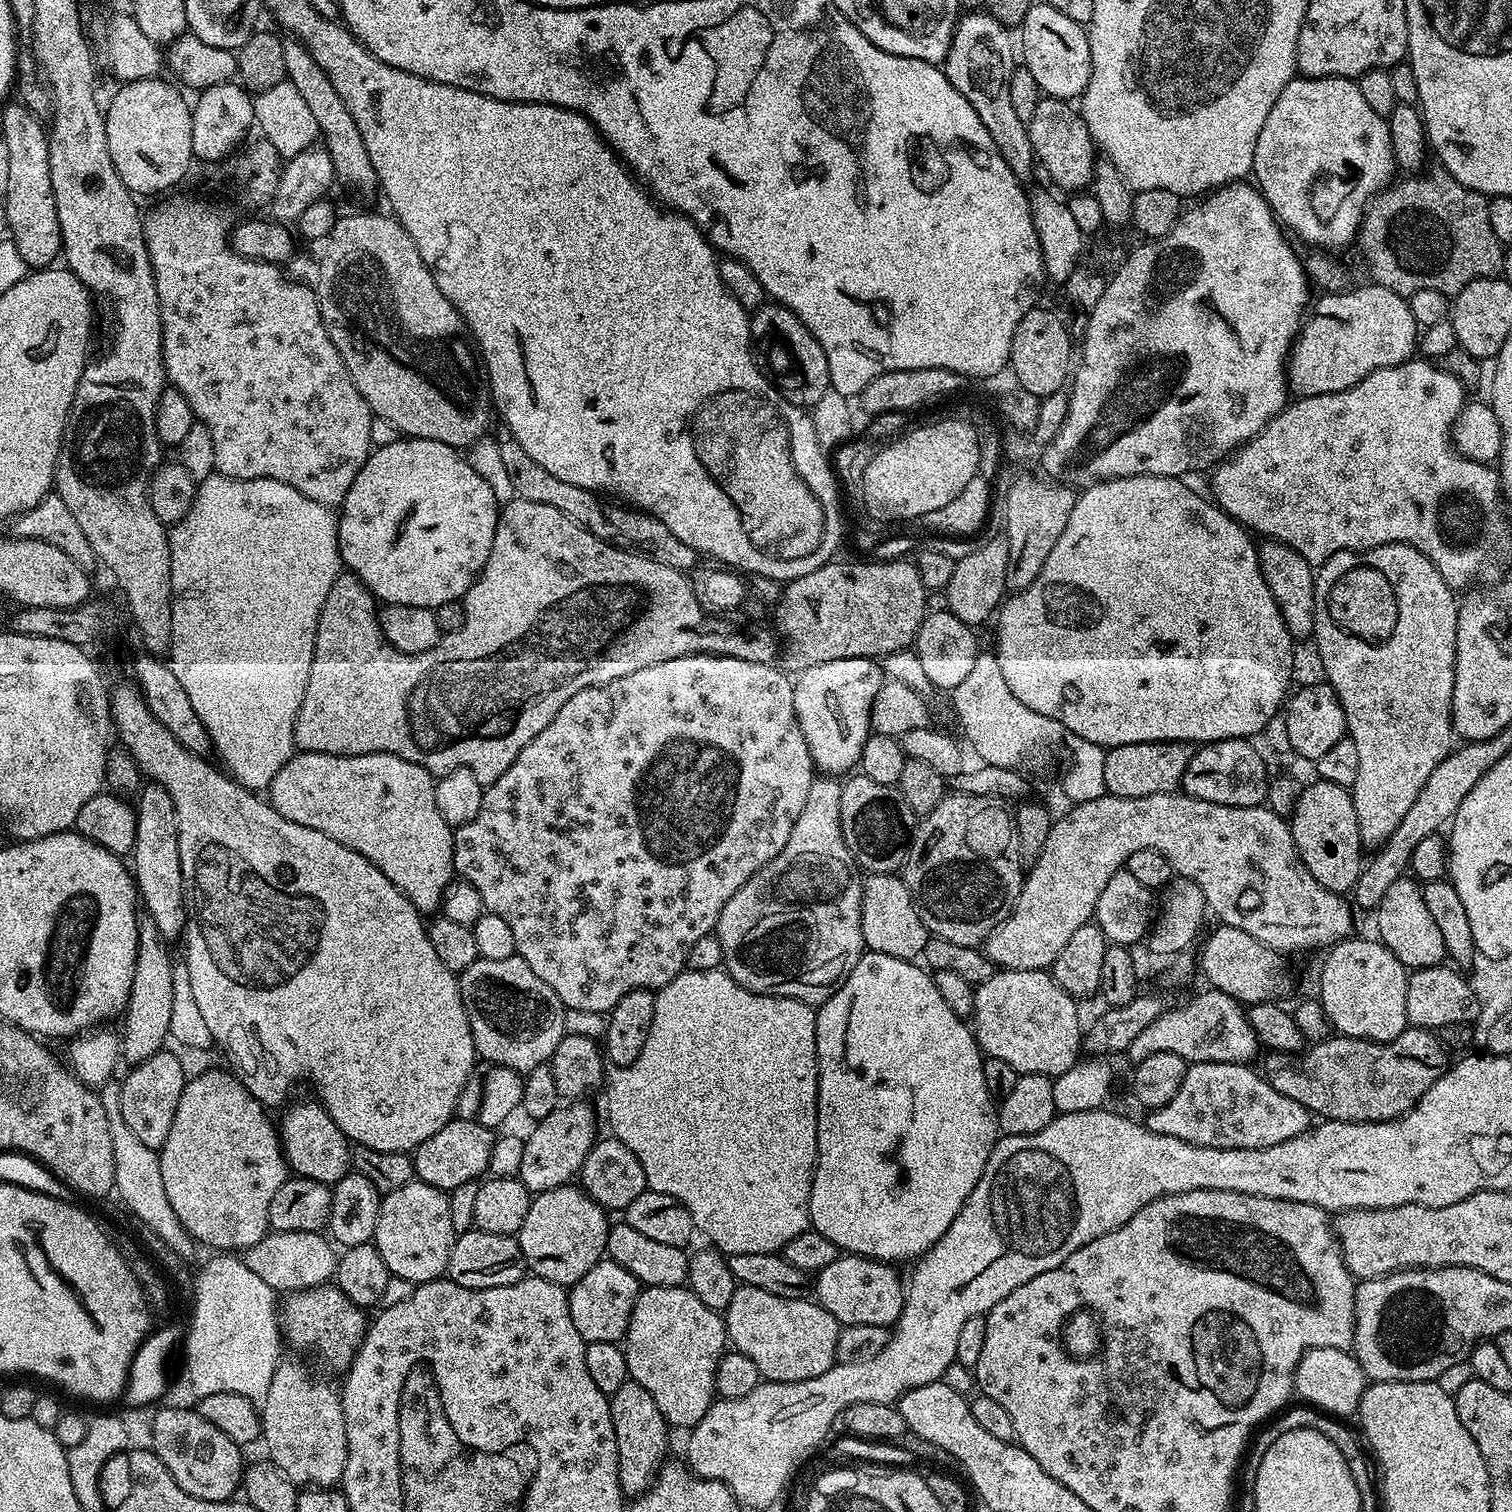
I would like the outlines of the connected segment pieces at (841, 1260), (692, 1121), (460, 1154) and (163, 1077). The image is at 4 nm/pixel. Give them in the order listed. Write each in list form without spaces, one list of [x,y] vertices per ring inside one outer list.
[[[837,1255],[830,1266],[826,1266],[814,1276],[814,1299],[821,1304],[842,1326],[882,1326],[895,1325],[904,1309],[906,1284],[895,1272],[891,1263],[871,1260],[869,1256]]]
[[[723,967],[714,970],[698,970],[679,972],[676,977],[665,988],[655,993],[654,1022],[650,1022],[650,1034],[646,1034],[646,1046],[642,1046],[642,1054],[634,1058],[634,1062],[625,1068],[613,1067],[610,1072],[610,1079],[607,1081],[608,1088],[608,1124],[612,1127],[611,1135],[621,1140],[637,1155],[638,1161],[646,1174],[648,1188],[654,1192],[670,1194],[670,1198],[678,1198],[686,1210],[690,1210],[690,1218],[696,1224],[696,1232],[699,1235],[708,1236],[707,1243],[720,1249],[728,1256],[734,1254],[776,1254],[790,1242],[790,1238],[798,1238],[798,1234],[809,1231],[810,1221],[808,1219],[808,1199],[812,1189],[812,1173],[816,1170],[816,1147],[818,1146],[818,1134],[816,1133],[816,1107],[818,1106],[818,1070],[816,1068],[816,1014],[817,1009],[810,1004],[803,1004],[800,1000],[791,1000],[785,996],[763,996],[757,992],[746,990],[729,972]]]
[[[454,1118],[438,1134],[417,1146],[412,1156],[415,1179],[445,1190],[462,1186],[462,1182],[479,1181],[488,1172],[490,1150],[495,1141],[493,1129],[473,1120]]]
[[[161,1050],[127,1071],[128,1077],[119,1081],[122,1119],[138,1141],[159,1150],[163,1148],[166,1138],[170,1138],[170,1126],[174,1126],[174,1110],[178,1110],[178,1098],[182,1098],[186,1083],[184,1064],[174,1053]]]

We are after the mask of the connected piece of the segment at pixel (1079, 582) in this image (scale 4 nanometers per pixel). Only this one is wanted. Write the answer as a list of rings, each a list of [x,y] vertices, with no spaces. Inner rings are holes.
[[[1118,476],[1114,480],[1102,480],[1099,484],[1089,484],[1077,495],[1076,505],[1070,510],[1070,522],[1066,522],[1066,530],[1062,530],[1062,538],[1058,538],[1058,542],[1054,542],[1054,550],[1050,550],[1050,558],[1046,558],[1046,566],[1042,566],[1038,578],[1034,578],[1034,582],[1030,582],[1030,586],[1026,586],[1026,590],[1011,593],[998,609],[998,619],[995,621],[997,624],[994,654],[998,658],[1002,678],[1006,678],[1006,686],[1010,686],[1010,690],[1014,690],[1014,698],[1018,698],[1018,702],[1022,702],[1022,706],[1030,706],[1030,710],[1034,710],[1046,718],[1058,720],[1065,732],[1073,732],[1078,738],[1086,738],[1086,742],[1094,742],[1105,750],[1127,744],[1141,744],[1142,742],[1181,740],[1193,746],[1203,746],[1212,744],[1216,740],[1242,740],[1259,737],[1267,723],[1281,711],[1282,705],[1293,687],[1292,667],[1296,664],[1295,658],[1292,657],[1294,641],[1278,610],[1278,602],[1274,602],[1274,594],[1270,594],[1270,586],[1266,586],[1266,578],[1260,569],[1258,544],[1257,541],[1252,541],[1253,533],[1239,520],[1235,520],[1228,513],[1223,512],[1215,503],[1207,504],[1194,489],[1187,488],[1184,483],[1183,479],[1174,476]]]

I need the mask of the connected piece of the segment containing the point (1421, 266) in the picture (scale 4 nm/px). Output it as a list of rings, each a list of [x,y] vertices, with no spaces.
[[[1430,168],[1423,174],[1405,175],[1400,178],[1404,180],[1397,179],[1373,196],[1358,229],[1360,256],[1372,275],[1369,276],[1371,283],[1386,286],[1386,290],[1394,290],[1405,298],[1418,290],[1438,290],[1454,298],[1470,282],[1487,276],[1500,276],[1502,270],[1505,245],[1498,242],[1490,227],[1489,197],[1462,186],[1462,182],[1453,178],[1445,168]]]

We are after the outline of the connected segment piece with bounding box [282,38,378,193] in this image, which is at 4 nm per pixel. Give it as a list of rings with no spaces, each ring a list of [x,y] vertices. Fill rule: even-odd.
[[[295,38],[285,39],[283,43],[282,53],[285,59],[286,80],[298,88],[303,101],[307,103],[307,108],[314,114],[322,147],[332,156],[335,179],[339,183],[352,184],[352,188],[356,192],[373,191],[375,193],[378,188],[376,171],[370,162],[370,154],[366,154],[366,142],[362,142],[362,134],[358,130],[350,110],[346,110],[346,102],[342,102],[342,98],[338,98],[338,90],[334,90],[330,78],[326,78],[322,66],[318,66],[318,62],[314,62],[306,45]]]

